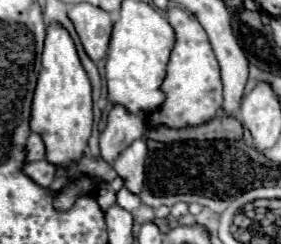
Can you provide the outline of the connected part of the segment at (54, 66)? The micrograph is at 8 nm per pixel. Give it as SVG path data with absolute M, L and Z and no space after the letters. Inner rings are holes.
M59 23L47 25L45 49L43 49L43 67L39 73L33 109L31 109L31 129L41 133L47 145L47 161L53 165L71 165L79 161L85 153L87 139L93 125L93 101L91 101L91 83L77 55L75 43L65 27Z

